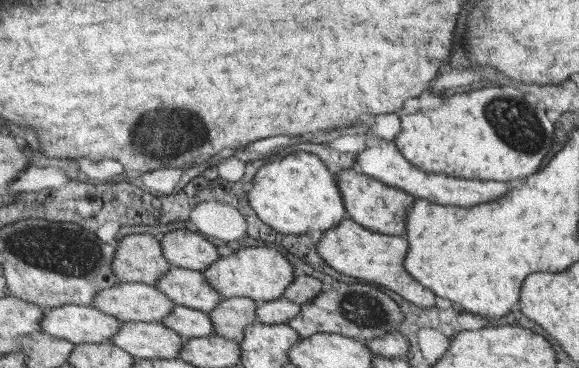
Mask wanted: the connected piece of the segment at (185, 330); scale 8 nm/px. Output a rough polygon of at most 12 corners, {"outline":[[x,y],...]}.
{"outline":[[175,305],[161,321],[184,339],[215,333],[202,310]]}

